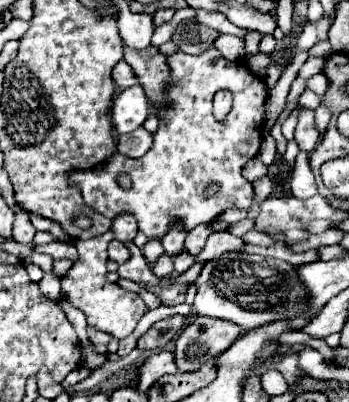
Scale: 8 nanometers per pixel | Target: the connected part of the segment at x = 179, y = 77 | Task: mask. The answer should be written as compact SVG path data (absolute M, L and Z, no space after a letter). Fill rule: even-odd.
M210 46L204 54L200 56L188 56L184 52L176 52L174 56L168 58L168 84L166 84L166 98L160 104L152 104L154 114L160 118L158 132L154 134L154 146L148 150L146 156L132 160L122 154L114 154L108 158L100 170L90 168L90 170L74 170L70 174L70 184L78 186L82 192L84 202L100 212L102 216L114 220L122 214L132 214L138 222L140 232L144 232L148 238L162 240L174 224L182 226L184 232L190 232L198 224L210 224L214 222L224 210L228 208L242 208L250 210L252 200L254 200L254 188L252 184L242 178L242 166L254 158L260 150L262 144L262 122L264 122L264 104L268 100L268 88L266 82L256 76L244 62L230 62L226 60L216 46ZM228 88L234 96L232 110L224 120L216 120L212 114L212 98L218 90ZM120 174L130 174L132 178L132 188L124 190L118 186L116 178ZM216 184L218 190L214 196L204 196L208 186Z

